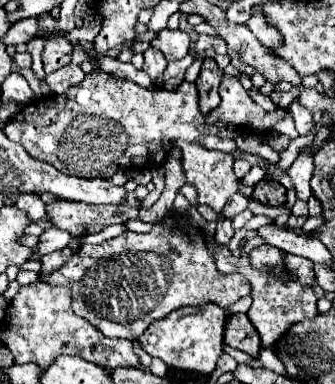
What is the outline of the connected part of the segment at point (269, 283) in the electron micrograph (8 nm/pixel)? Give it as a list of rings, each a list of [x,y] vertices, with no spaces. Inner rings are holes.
[[[218,246],[218,252],[216,252],[216,266],[222,274],[230,274],[230,272],[244,274],[248,278],[248,282],[252,284],[254,302],[248,310],[248,318],[250,318],[252,326],[260,332],[262,348],[266,348],[266,350],[274,350],[280,336],[284,336],[284,332],[288,332],[288,328],[292,324],[302,322],[304,318],[316,318],[316,314],[318,314],[318,310],[316,310],[316,300],[318,298],[316,298],[314,290],[310,286],[300,284],[290,270],[284,272],[284,280],[276,280],[273,272],[254,269],[248,256],[233,256],[222,246]]]

